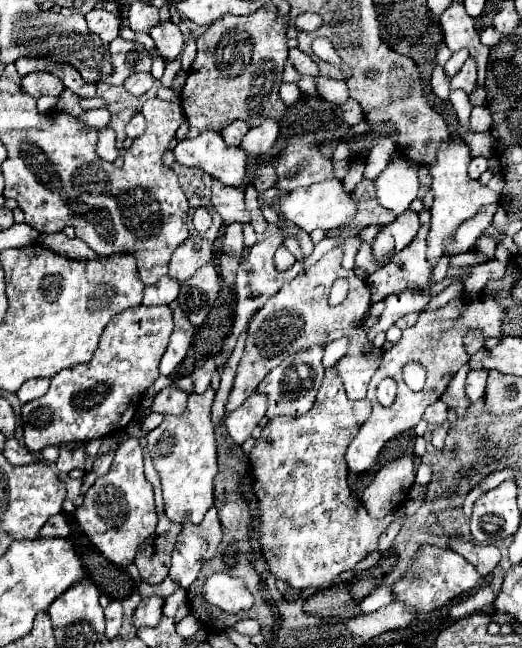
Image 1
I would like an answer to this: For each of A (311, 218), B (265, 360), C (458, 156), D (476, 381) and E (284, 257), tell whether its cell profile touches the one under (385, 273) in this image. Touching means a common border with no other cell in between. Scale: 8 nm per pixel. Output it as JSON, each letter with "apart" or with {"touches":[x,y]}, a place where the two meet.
{"A":"apart","B":{"touches":[370,291]},"C":{"touches":[426,247]},"D":"apart","E":"apart"}

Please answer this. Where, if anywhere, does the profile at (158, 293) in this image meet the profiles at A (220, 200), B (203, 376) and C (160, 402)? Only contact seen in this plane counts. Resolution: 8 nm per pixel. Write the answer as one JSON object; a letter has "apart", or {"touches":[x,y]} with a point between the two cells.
{"A":"apart","B":"apart","C":"apart"}

